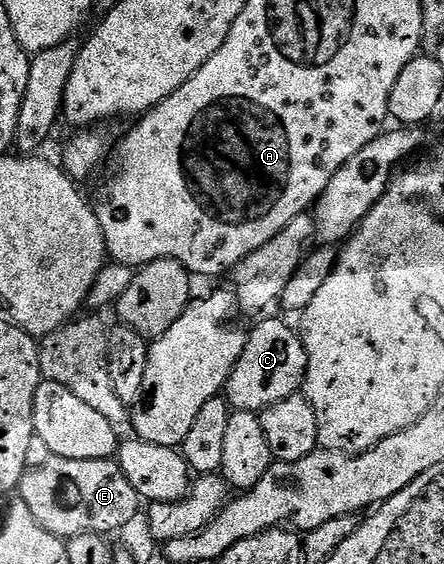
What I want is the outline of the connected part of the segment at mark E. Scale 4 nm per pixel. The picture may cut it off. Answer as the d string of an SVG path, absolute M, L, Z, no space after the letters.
M52 457L45 465L28 470L17 493L29 505L37 525L64 541L85 533L106 536L107 531L133 522L141 506L137 489L129 485L129 477L114 458L73 461Z

